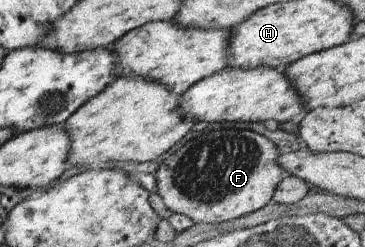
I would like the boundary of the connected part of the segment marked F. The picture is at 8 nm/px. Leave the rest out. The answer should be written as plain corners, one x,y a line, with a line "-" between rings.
229,129
229,131
205,133
189,139
159,165
155,171
157,193
162,197
169,212
184,215
193,224
207,225
235,219
262,208
271,200
277,183
283,177
281,169
277,167
277,157
279,157
277,147
269,139
263,139
261,135
251,133
250,130

